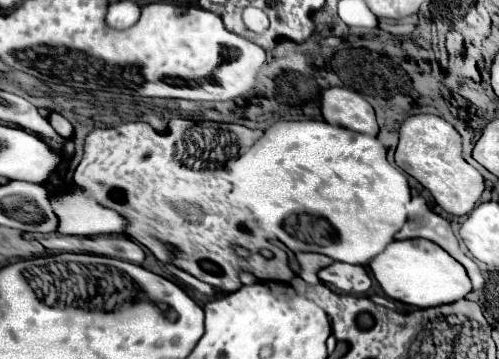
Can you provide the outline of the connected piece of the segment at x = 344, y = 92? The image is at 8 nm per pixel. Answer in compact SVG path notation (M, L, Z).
M329 88L323 92L321 112L325 122L343 126L353 132L377 136L377 120L373 106L351 88Z

